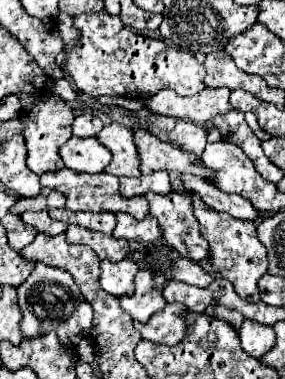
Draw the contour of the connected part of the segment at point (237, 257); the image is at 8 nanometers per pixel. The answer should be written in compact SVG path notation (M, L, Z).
M194 195L194 215L200 223L200 233L202 237L208 241L210 245L210 261L216 273L220 273L224 279L228 279L236 293L246 299L246 301L260 301L260 293L258 293L258 279L266 273L266 249L264 245L258 241L256 237L256 225L252 221L242 221L236 219L228 213L218 213L212 211L208 205L204 205L200 201L198 195Z

